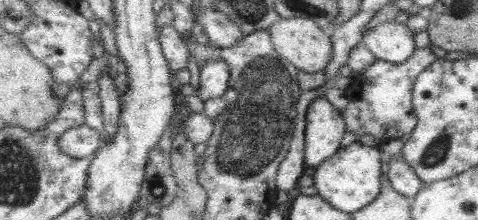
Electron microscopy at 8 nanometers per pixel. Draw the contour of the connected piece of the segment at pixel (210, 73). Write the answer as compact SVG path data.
M224 59L206 63L200 68L197 95L203 102L210 98L222 97L229 89L230 78L230 65Z

